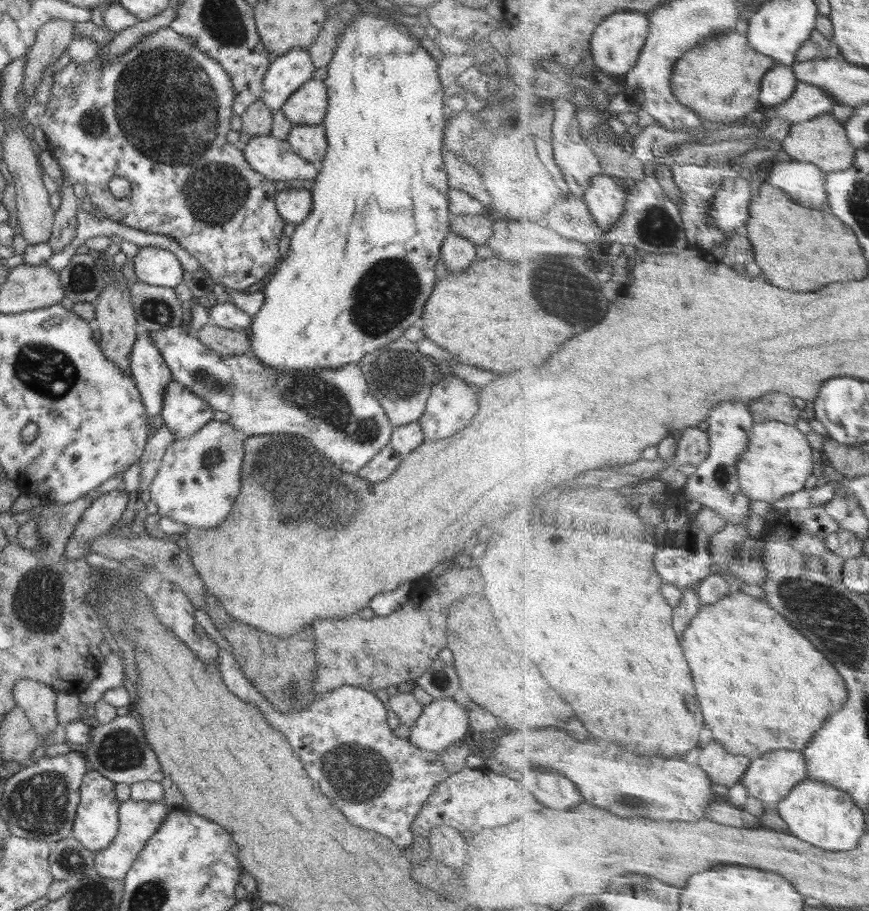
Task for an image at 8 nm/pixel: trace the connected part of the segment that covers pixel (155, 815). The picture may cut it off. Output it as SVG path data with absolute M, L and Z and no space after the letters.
M128 799L121 803L119 812L118 834L110 845L101 851L95 852L94 863L96 872L104 878L112 880L123 880L126 873L130 871L134 860L148 839L158 830L160 823L166 819L168 811L172 810L164 800L158 802L140 802Z

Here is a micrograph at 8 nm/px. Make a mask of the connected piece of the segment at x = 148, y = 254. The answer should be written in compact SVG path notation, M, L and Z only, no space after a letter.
M140 247L132 259L140 282L168 288L176 288L184 282L182 274L185 270L172 252L158 247Z

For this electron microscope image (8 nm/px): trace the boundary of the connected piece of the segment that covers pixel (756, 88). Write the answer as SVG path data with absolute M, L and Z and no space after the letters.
M734 29L734 31L730 31L730 33L716 35L714 38L710 37L710 40L706 40L702 42L702 44L698 43L698 47L690 49L690 51L688 51L688 53L686 53L686 55L684 55L680 61L678 61L675 71L673 72L673 91L684 105L688 105L689 108L692 108L695 112L698 112L698 114L700 114L707 123L712 125L726 124L728 126L732 126L734 123L750 119L752 117L750 113L752 113L752 111L757 111L761 102L762 82L764 82L765 76L768 75L773 68L778 67L779 63L779 60L773 56L768 56L767 54L764 54L753 48L753 45L750 44L749 35L746 29Z

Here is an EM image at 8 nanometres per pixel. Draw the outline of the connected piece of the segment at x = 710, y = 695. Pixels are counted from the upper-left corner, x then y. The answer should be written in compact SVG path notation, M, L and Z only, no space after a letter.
M732 593L717 604L704 606L697 619L690 625L690 630L686 630L682 644L686 644L686 656L690 656L690 666L694 668L694 676L698 680L698 694L702 700L702 708L706 708L708 726L714 730L716 740L724 742L726 748L730 748L730 752L735 755L749 756L755 761L774 750L803 751L809 747L808 744L816 736L816 732L820 732L824 728L824 724L829 723L828 718L832 718L836 712L840 712L850 700L850 689L846 680L836 670L836 666L826 658L826 654L820 652L800 630L796 630L790 624L790 620L786 620L786 616L782 616L778 610L774 610L768 602L750 596L750 594Z

